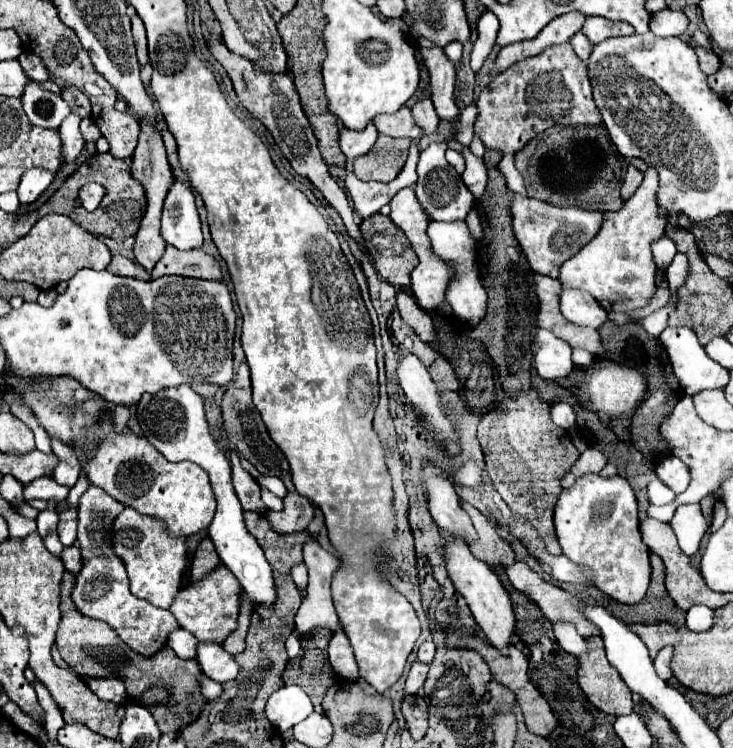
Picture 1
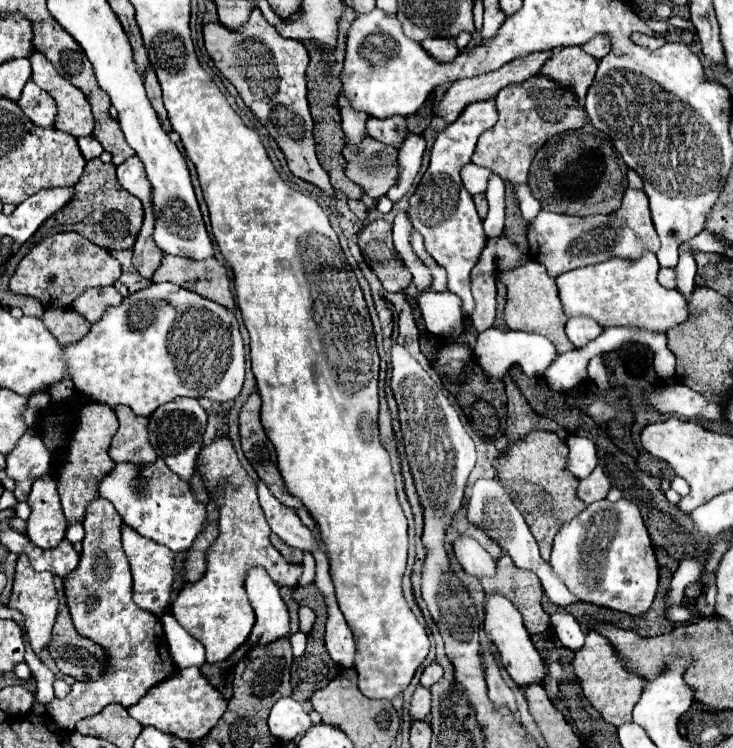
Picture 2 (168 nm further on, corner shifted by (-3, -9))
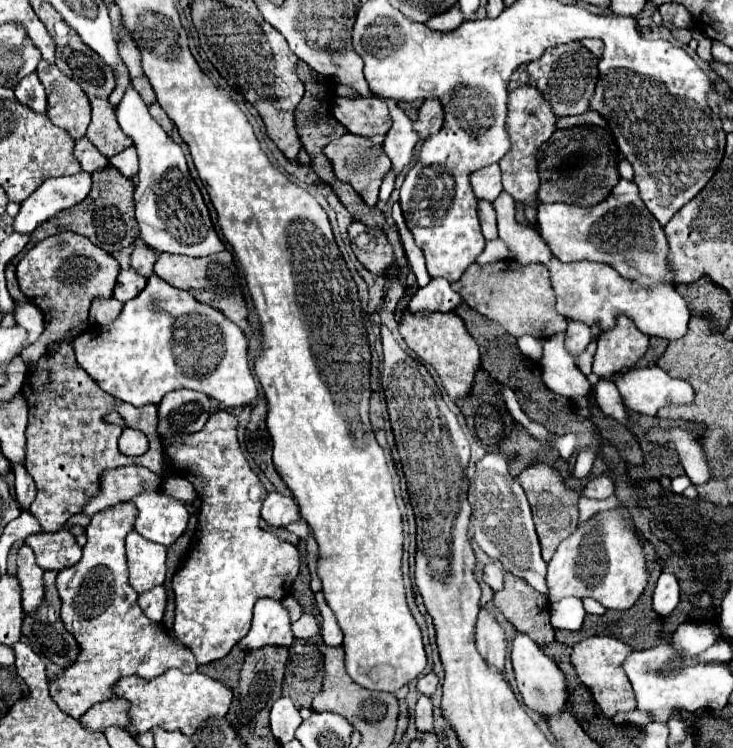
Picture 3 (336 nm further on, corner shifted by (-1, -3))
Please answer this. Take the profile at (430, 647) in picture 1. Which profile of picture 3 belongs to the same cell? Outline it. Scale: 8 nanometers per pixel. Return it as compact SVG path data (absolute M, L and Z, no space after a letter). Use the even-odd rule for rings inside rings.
M429 672L427 676L423 676L419 682L417 682L417 690L421 692L421 694L425 694L425 696L433 696L433 692L435 692L435 688L437 688L437 676L433 674L433 672Z

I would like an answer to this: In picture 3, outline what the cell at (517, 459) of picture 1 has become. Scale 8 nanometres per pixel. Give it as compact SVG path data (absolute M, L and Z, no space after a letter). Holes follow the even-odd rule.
M541 462L527 468L517 480L523 486L523 490L529 498L531 510L533 510L533 520L535 520L535 526L537 526L537 536L539 536L539 542L541 542L543 560L549 562L553 558L559 542L563 542L563 538L567 538L575 532L577 518L579 518L579 510L577 510L579 494L565 488L559 472L555 468L551 468L549 464L541 464Z

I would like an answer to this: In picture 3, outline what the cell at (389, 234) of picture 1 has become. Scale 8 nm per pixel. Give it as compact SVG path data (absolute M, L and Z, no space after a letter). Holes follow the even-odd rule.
M353 222L349 226L349 240L357 260L373 274L385 272L393 264L393 250L387 242L387 236L377 230L363 226L361 222Z

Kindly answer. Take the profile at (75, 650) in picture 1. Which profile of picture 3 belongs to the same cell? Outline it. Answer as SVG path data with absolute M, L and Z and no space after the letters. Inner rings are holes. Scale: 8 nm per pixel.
M47 570L43 574L43 584L45 584L45 600L43 604L33 612L33 614L25 614L23 618L23 636L33 644L37 646L53 664L61 666L61 668L67 668L75 662L77 654L79 654L79 646L75 642L75 638L65 630L65 624L61 622L61 616L59 616L59 608L61 608L61 600L59 600L59 594L57 594L57 588L55 588L55 576L57 572L55 570Z

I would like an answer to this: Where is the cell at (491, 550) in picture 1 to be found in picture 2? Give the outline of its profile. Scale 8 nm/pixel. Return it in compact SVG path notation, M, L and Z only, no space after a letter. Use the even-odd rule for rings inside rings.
M503 554L497 558L495 576L481 578L481 586L485 592L499 592L509 598L521 612L529 634L539 634L549 628L549 614L541 606L543 588L539 578L529 570L517 568L509 556Z

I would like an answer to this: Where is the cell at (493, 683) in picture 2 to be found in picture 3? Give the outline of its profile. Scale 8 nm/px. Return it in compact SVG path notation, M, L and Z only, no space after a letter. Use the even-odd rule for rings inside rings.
M481 608L477 624L475 624L475 640L479 654L495 668L503 670L503 662L507 656L507 636L505 630L499 626L493 612Z

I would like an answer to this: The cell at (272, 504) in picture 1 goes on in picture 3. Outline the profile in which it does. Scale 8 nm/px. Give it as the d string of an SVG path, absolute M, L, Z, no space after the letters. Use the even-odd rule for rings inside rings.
M277 492L267 494L263 502L261 516L271 524L271 526L287 526L293 520L299 520L299 508L291 496L281 496Z

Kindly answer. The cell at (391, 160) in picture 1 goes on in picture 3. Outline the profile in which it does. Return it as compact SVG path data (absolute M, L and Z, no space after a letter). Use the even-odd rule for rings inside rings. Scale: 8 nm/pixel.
M345 132L341 138L335 138L327 144L323 148L323 154L329 158L335 178L341 178L341 182L351 184L353 190L363 198L363 202L367 202L367 206L375 206L379 202L381 180L391 168L391 160L383 152L381 144L373 144L369 138Z

